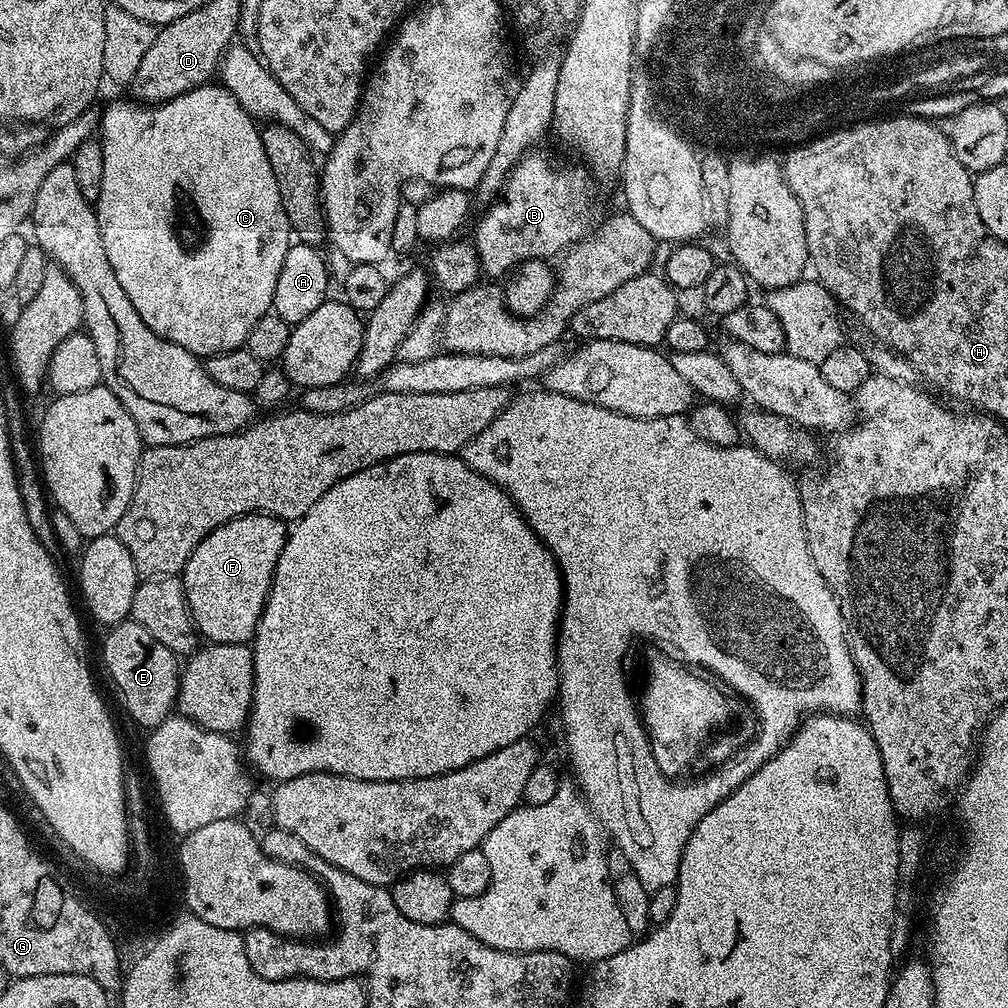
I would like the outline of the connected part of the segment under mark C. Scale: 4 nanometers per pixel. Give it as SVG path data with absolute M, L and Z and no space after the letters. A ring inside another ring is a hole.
M216 82L203 84L201 88L190 90L164 104L145 106L143 103L128 100L120 100L108 109L105 107L98 129L105 165L102 171L101 194L94 207L98 226L102 230L102 242L106 246L106 258L110 258L110 266L114 266L114 274L118 274L118 283L122 290L126 290L126 298L134 302L138 318L142 318L142 322L146 322L146 326L150 326L154 334L201 358L243 348L244 339L248 337L250 330L254 330L254 322L272 311L274 286L278 283L278 273L282 271L282 258L286 258L286 250L293 239L286 210L282 210L282 198L278 195L278 182L274 182L274 170L270 170L270 158L266 158L266 150L262 150L257 121L243 109L234 94Z

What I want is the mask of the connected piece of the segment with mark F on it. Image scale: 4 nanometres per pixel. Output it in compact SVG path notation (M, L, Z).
M249 512L247 516L227 520L198 542L186 562L182 579L192 622L205 641L248 644L255 636L289 531L289 525L276 516Z

